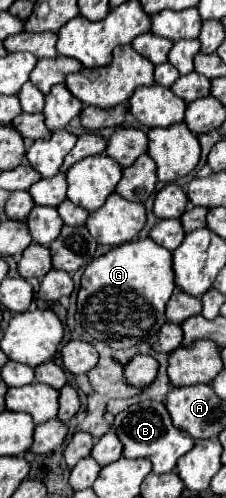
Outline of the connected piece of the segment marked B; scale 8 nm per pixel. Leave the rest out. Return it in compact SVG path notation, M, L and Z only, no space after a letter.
M141 400L133 404L129 410L117 414L113 422L113 430L123 442L123 448L125 448L123 456L125 458L149 458L153 462L153 472L157 474L175 470L177 460L195 446L195 440L185 430L173 426L165 404L153 402L153 400Z

